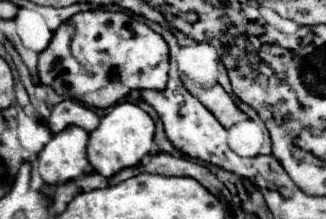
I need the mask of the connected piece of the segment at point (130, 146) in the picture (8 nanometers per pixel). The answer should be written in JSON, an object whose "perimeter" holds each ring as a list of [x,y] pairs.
{"perimeter":[[[130,102],[116,104],[112,112],[100,120],[100,126],[90,132],[88,140],[88,160],[92,168],[106,178],[114,176],[116,172],[128,166],[136,166],[152,150],[154,150],[154,122],[140,106]]]}

